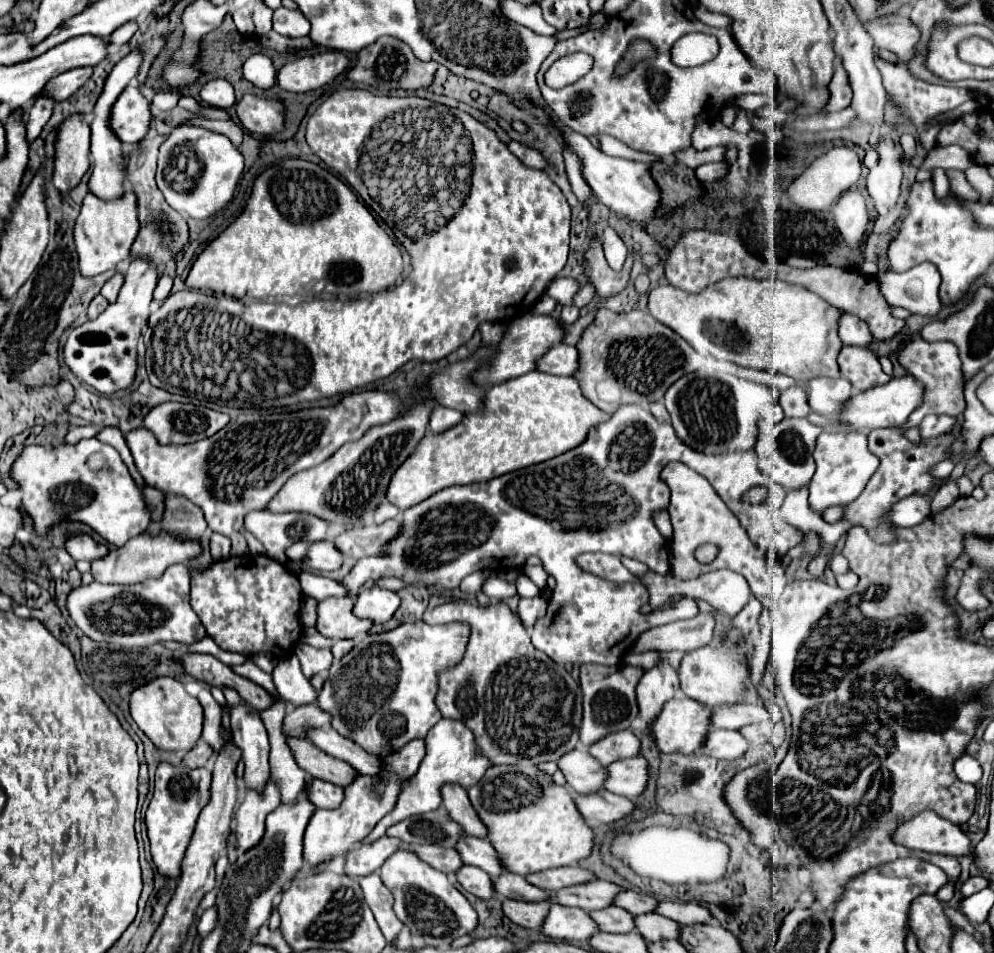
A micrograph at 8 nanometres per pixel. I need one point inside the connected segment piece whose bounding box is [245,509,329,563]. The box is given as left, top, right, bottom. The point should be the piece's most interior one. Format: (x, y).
(276, 532)

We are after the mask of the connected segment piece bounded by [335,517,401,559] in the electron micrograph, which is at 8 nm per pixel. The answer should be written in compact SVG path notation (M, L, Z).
M389 519L381 525L365 525L361 529L351 529L341 533L335 539L337 549L353 559L363 559L363 557L373 557L381 555L379 551L385 549L387 541L397 537L397 531L401 531L401 519Z

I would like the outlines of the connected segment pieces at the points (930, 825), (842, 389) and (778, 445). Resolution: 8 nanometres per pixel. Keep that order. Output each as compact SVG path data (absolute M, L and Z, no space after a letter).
M925 809L913 815L911 819L901 821L897 829L891 833L891 839L907 849L919 849L927 853L955 857L973 853L971 841L959 829L959 825L939 817L937 813L931 813L931 809Z
M819 377L807 383L809 407L825 417L833 417L841 411L841 405L851 397L851 383L847 379Z
M785 417L781 423L775 423L775 425L761 423L759 433L757 433L757 443L755 443L755 453L759 457L759 469L787 491L809 485L815 473L813 449L815 449L815 441L821 431L823 431L821 427L809 423L803 417Z

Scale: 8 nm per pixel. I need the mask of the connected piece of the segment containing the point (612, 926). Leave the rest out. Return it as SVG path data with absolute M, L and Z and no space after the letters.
M611 905L611 907L599 909L599 911L591 911L589 915L597 923L599 931L605 931L605 933L631 933L631 931L635 931L633 915L621 907Z

